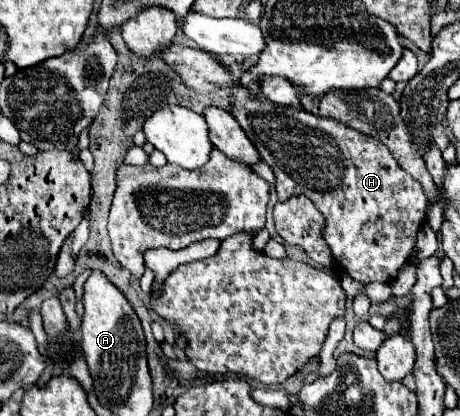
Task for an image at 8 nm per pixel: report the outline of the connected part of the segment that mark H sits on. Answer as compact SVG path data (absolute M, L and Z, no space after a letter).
M172 45L162 51L162 59L194 93L230 91L230 113L246 137L252 139L260 157L272 167L278 201L286 201L292 195L306 195L316 205L326 219L324 241L354 281L394 281L400 267L414 253L416 235L426 221L428 199L422 185L398 167L384 143L336 119L318 117L298 107L278 107L264 93L250 95L238 81L234 83L230 69L210 53Z

